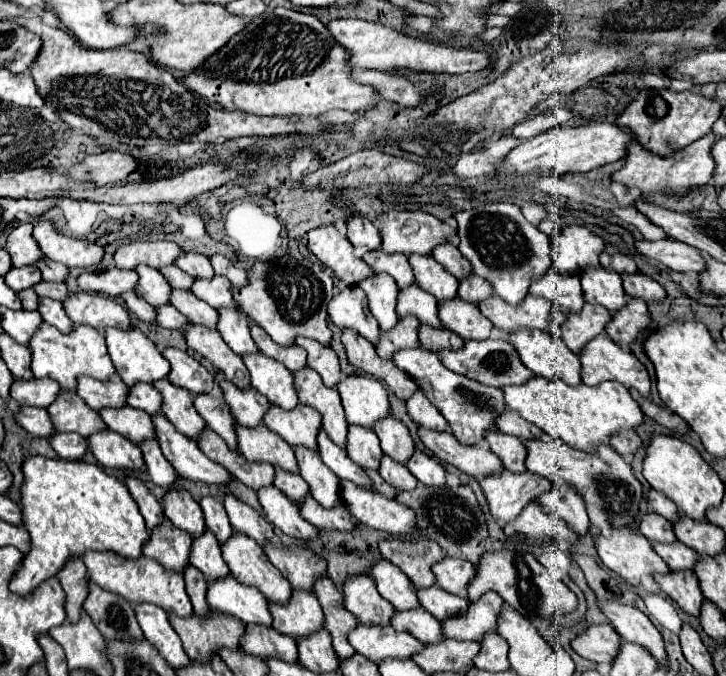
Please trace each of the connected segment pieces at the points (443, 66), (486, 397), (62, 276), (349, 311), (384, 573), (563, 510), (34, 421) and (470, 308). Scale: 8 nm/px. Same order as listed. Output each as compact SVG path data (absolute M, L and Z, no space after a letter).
M331 19L327 23L327 29L335 37L335 41L349 53L347 65L351 69L391 71L391 69L407 67L407 69L415 69L415 71L459 75L459 73L467 73L467 71L479 71L491 63L489 55L485 51L457 49L457 47L449 47L443 43L413 39L399 31L393 31L391 27L383 27L379 23L369 23L363 19Z
M423 347L419 349L405 349L395 353L393 363L405 371L417 385L423 389L425 397L439 409L439 413L447 419L451 433L461 445L479 445L485 439L485 433L497 429L497 417L507 411L503 391L495 387L485 387L465 375L457 375L449 371L437 353L431 353Z
M51 259L39 261L37 267L43 273L43 281L61 281L61 283L65 283L67 277L69 277L69 269L65 265L61 265L61 263L51 261Z
M357 285L341 289L329 303L329 317L339 329L353 329L369 343L377 345L381 329L377 319L371 315L365 291Z
M385 559L379 561L371 569L371 577L375 579L379 593L387 601L391 601L399 611L421 607L417 601L415 585L409 581L409 577L405 577L405 573L401 573L401 569L391 565L389 561L385 561Z
M553 481L553 489L541 495L539 503L547 515L563 519L577 535L589 533L591 521L587 517L585 503L565 481Z
M21 407L21 411L17 413L17 423L25 431L29 431L33 437L45 437L45 439L49 439L55 433L53 421L51 421L47 409Z
M459 297L439 305L439 319L449 331L457 333L465 341L489 339L491 329L493 329L493 325L481 315L477 305L461 301Z

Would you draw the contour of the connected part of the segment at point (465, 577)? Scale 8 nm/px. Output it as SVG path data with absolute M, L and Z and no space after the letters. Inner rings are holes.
M445 557L441 563L433 565L433 573L437 577L437 585L453 595L465 595L467 585L475 577L475 565L463 559Z

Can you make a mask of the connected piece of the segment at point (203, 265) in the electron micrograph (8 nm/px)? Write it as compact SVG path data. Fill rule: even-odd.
M187 253L185 257L177 259L175 265L183 269L185 273L189 273L191 277L213 277L215 275L213 267L209 265L209 259L199 253Z

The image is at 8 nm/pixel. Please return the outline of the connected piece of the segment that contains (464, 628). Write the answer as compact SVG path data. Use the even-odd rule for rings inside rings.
M489 591L477 603L469 603L469 611L465 615L451 617L443 621L443 633L449 639L457 641L481 641L485 633L497 631L497 617L503 609L503 599Z

